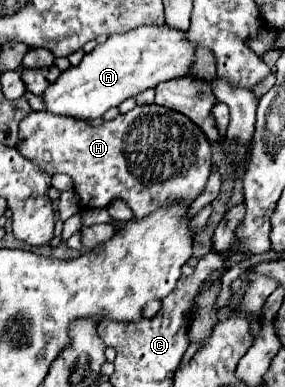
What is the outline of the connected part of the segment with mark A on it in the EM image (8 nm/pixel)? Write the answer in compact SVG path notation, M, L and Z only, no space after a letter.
M140 26L128 34L114 34L104 44L98 44L90 54L84 54L78 66L70 66L54 84L48 86L48 90L42 94L46 106L44 110L78 120L102 118L108 108L120 106L136 92L154 88L166 78L188 76L192 56L194 46L188 46L184 42L184 34L180 30L172 30L170 26Z

